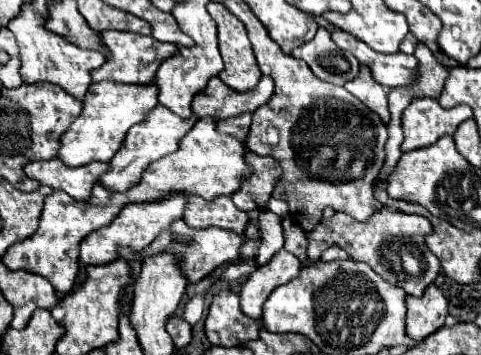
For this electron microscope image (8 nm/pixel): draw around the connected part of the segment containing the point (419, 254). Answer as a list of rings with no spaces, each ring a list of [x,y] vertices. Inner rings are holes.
[[[383,207],[377,213],[373,213],[367,223],[359,223],[353,217],[349,217],[347,213],[335,213],[333,217],[323,217],[319,221],[319,225],[313,231],[307,233],[307,237],[309,237],[309,251],[307,251],[307,255],[309,255],[311,261],[319,261],[319,257],[321,257],[321,253],[325,249],[337,245],[337,247],[345,249],[353,261],[369,263],[375,273],[379,273],[385,281],[405,289],[405,293],[421,295],[425,291],[425,287],[435,281],[435,277],[439,275],[439,269],[441,269],[439,259],[425,247],[425,235],[427,233],[431,233],[431,223],[425,217],[421,217],[421,215],[407,215],[407,213],[401,213],[401,211],[395,211],[395,209],[387,209],[387,207]]]

